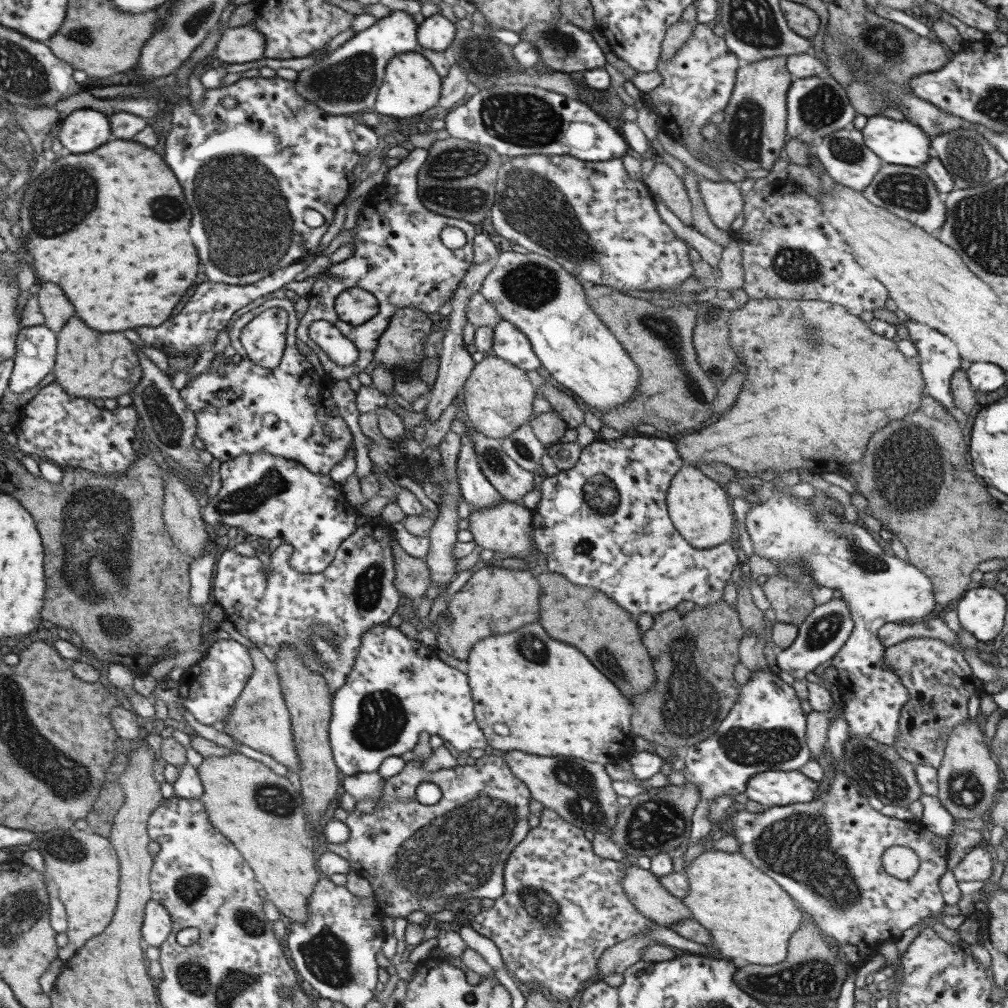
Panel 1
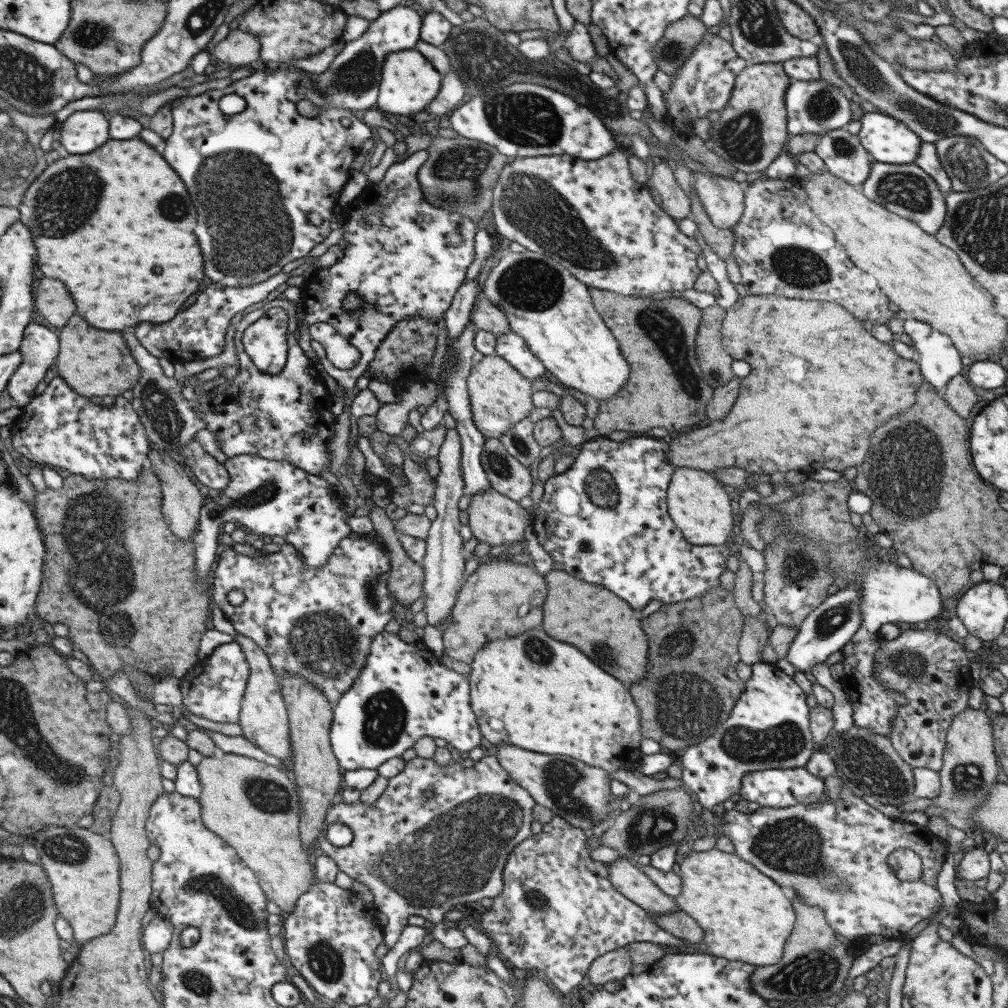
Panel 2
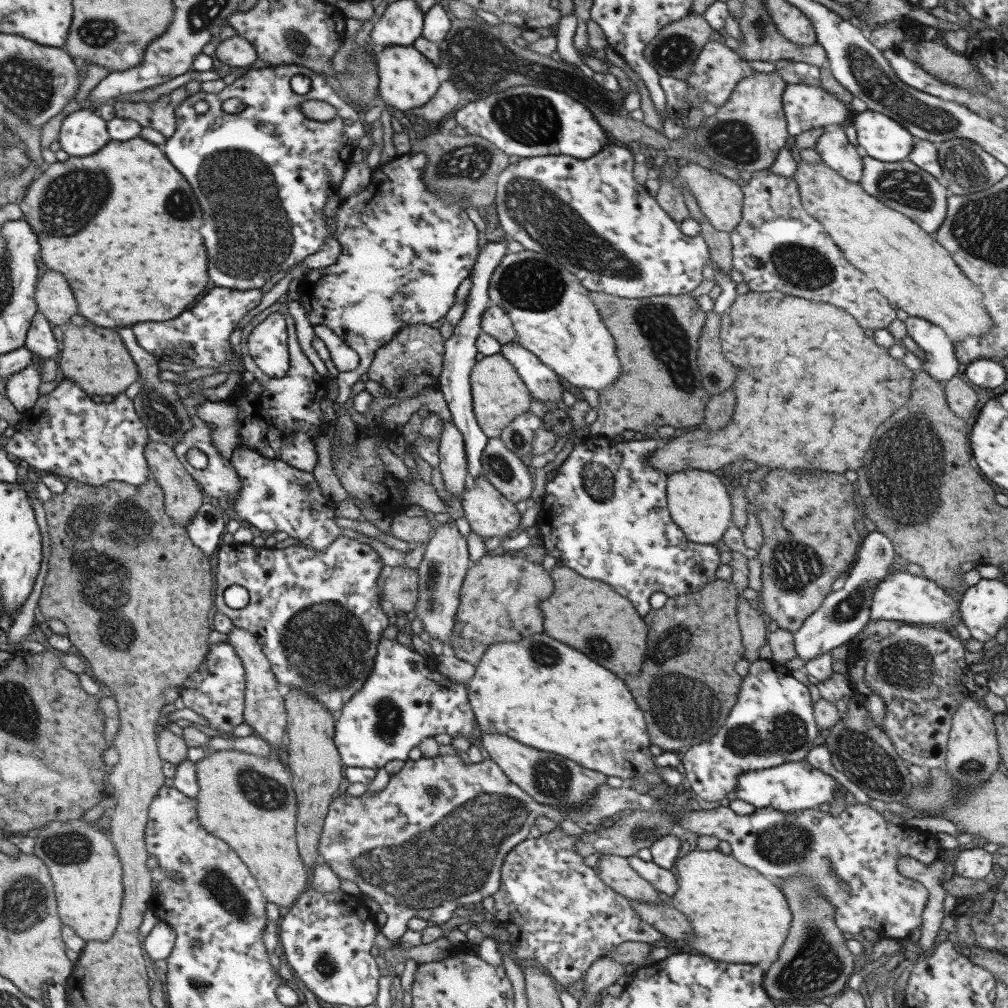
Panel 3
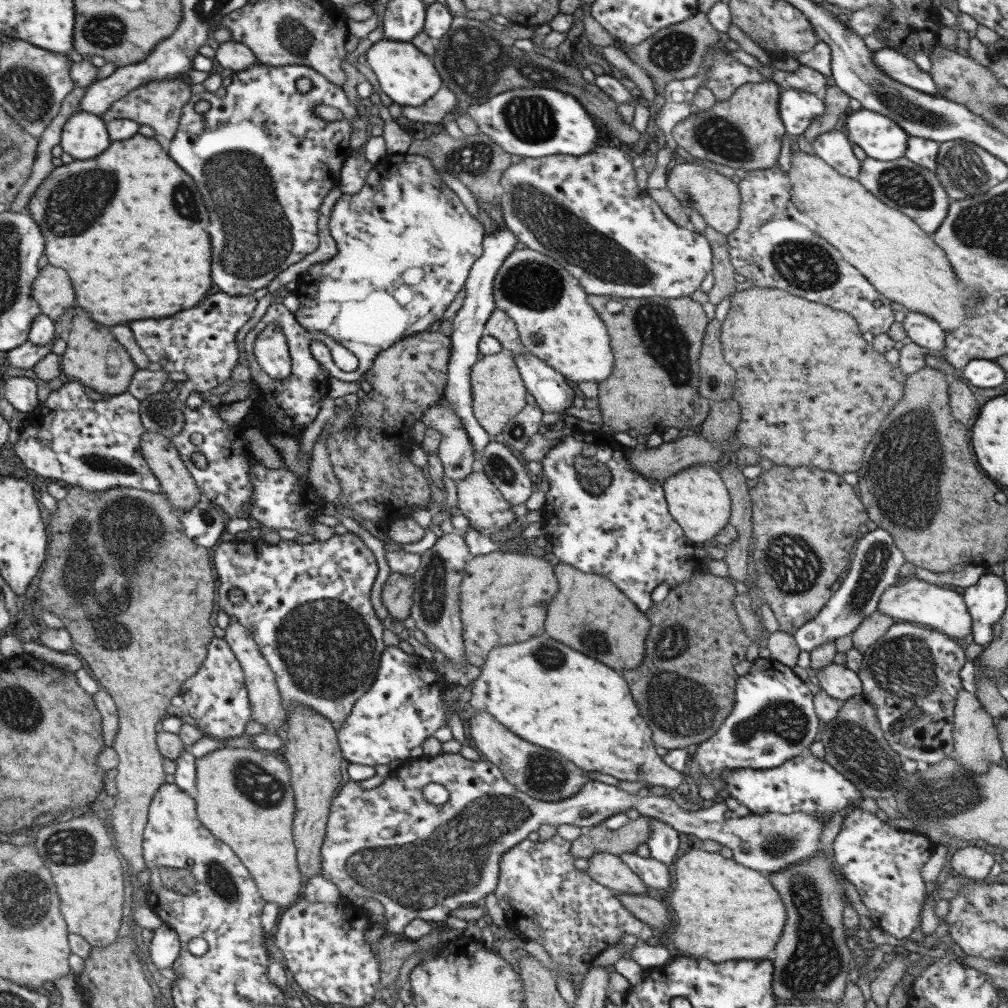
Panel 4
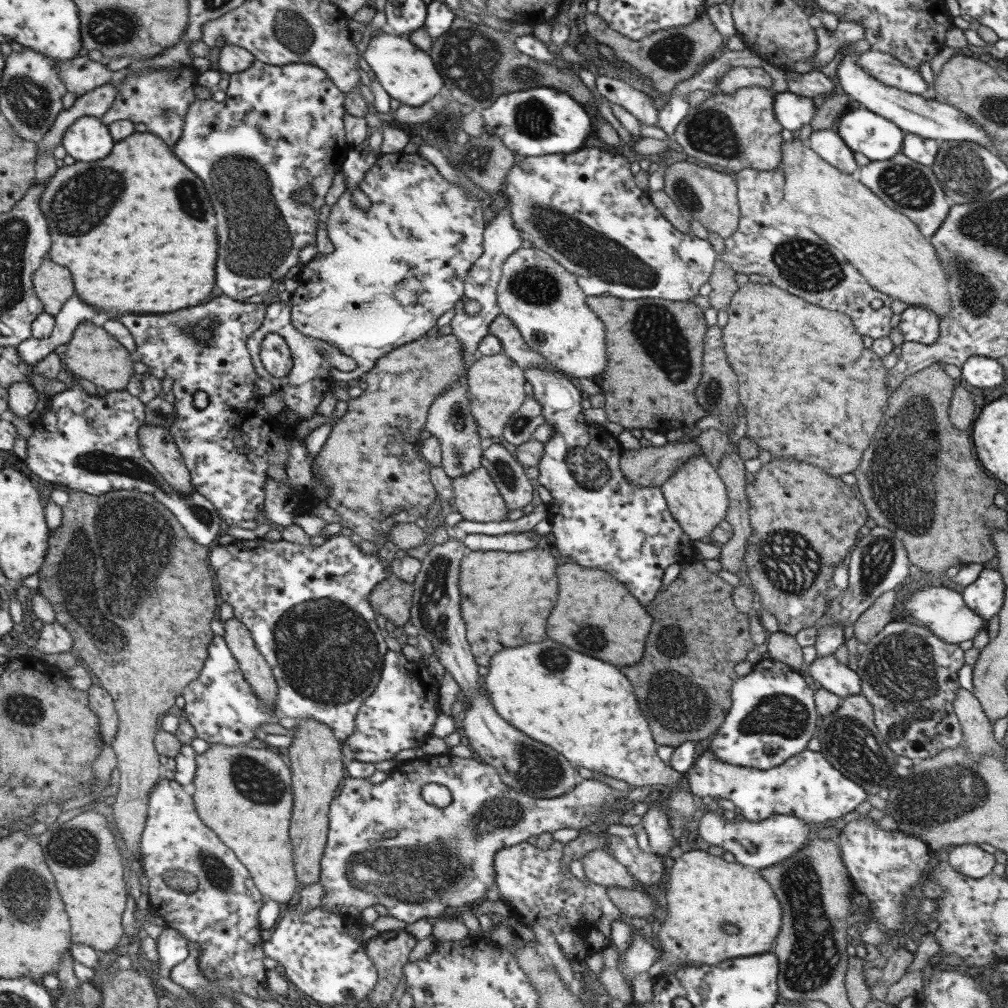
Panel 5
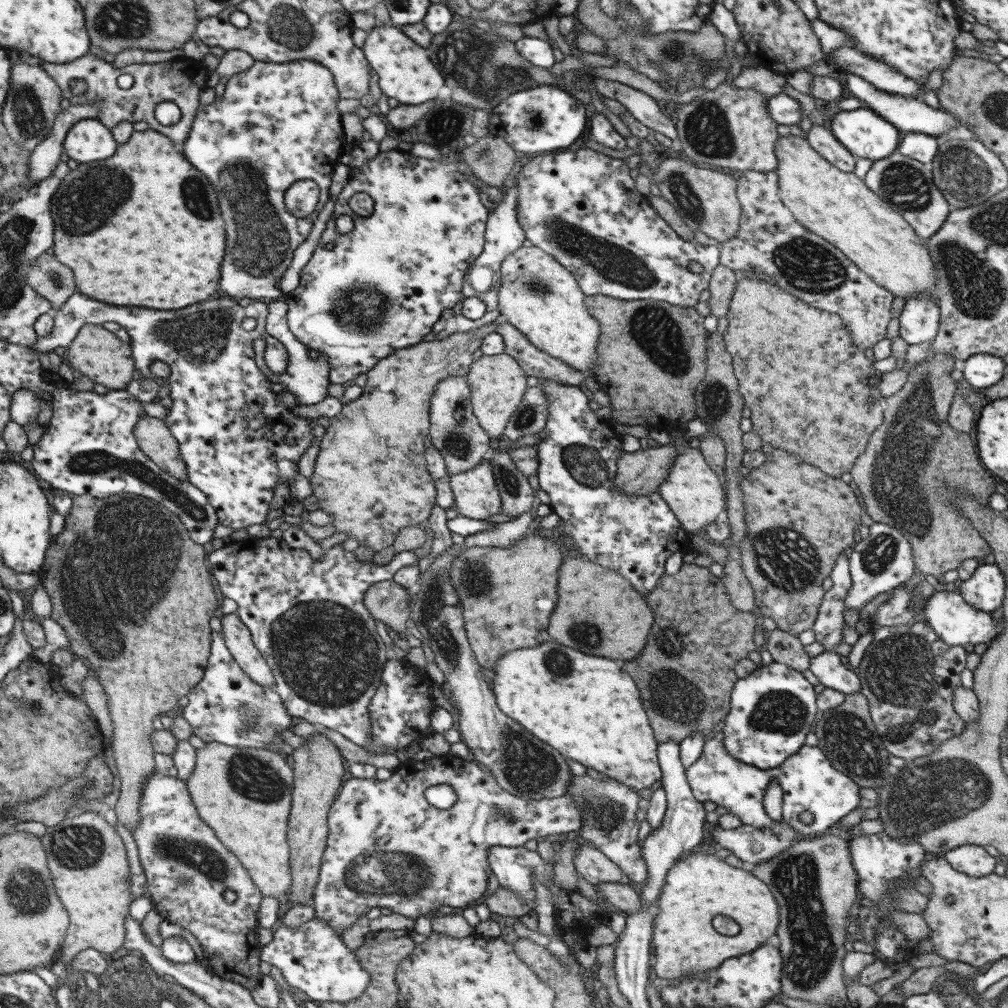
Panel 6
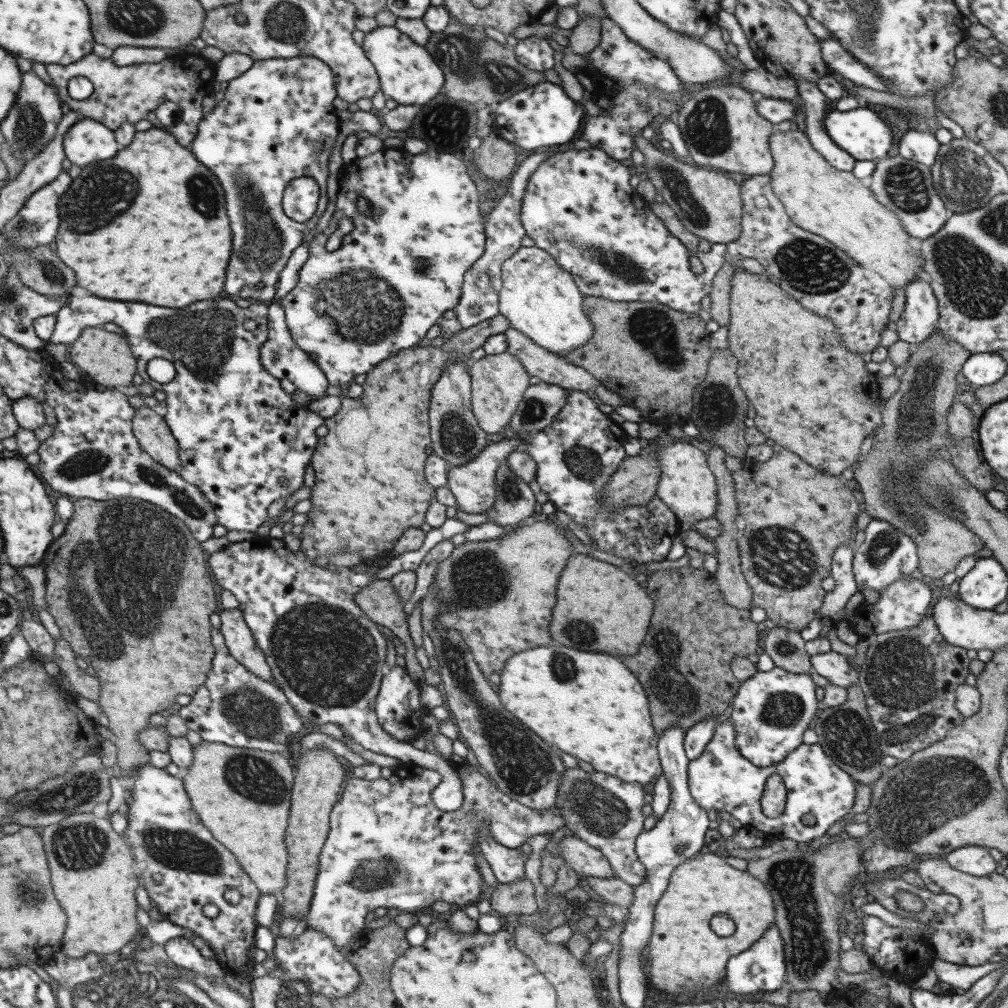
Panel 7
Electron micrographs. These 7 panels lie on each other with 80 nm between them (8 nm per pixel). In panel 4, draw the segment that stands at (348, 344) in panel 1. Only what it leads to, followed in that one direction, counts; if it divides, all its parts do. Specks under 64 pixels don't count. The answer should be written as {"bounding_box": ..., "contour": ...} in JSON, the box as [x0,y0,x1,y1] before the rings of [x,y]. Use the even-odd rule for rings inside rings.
{"bounding_box":[243,303,358,437],"contour":[[[271,303],[265,313],[260,318],[258,327],[267,326],[268,324],[277,324],[280,326],[281,332],[285,337],[288,353],[290,356],[290,373],[281,380],[269,379],[262,374],[255,365],[254,354],[252,353],[253,341],[257,328],[251,328],[243,339],[243,350],[246,354],[246,360],[248,369],[250,370],[250,381],[255,380],[257,388],[263,388],[258,390],[259,396],[265,400],[270,406],[268,412],[263,412],[263,415],[271,417],[273,424],[268,432],[271,434],[265,434],[268,437],[270,435],[283,435],[283,436],[295,436],[301,434],[303,429],[309,424],[317,414],[321,400],[327,394],[327,380],[328,377],[323,373],[323,370],[319,368],[319,363],[313,359],[311,352],[309,351],[309,344],[311,340],[318,340],[321,344],[325,344],[329,349],[332,361],[343,372],[353,372],[357,368],[358,360],[347,350],[343,348],[336,340],[333,340],[330,336],[325,336],[322,332],[309,332],[306,331],[295,320],[293,313],[282,303]]]}

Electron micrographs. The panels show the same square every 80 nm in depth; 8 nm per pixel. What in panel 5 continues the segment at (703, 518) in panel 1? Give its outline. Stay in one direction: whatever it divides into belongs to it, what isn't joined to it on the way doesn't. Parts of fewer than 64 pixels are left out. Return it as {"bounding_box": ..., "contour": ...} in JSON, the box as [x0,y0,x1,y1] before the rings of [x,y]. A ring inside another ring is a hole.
{"bounding_box":[659,456,728,541],"contour":[[[702,456],[690,457],[659,488],[673,520],[691,541],[707,541],[711,530],[725,518],[728,507],[725,486],[715,468]]]}

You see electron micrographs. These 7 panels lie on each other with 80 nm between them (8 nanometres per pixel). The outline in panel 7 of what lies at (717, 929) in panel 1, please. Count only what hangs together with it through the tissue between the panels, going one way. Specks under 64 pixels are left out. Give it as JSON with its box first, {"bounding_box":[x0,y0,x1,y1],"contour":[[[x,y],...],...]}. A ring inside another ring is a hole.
{"bounding_box":[641,853,773,995],"contour":[[[720,853],[697,854],[673,869],[666,889],[655,903],[651,938],[647,941],[647,946],[641,950],[646,981],[651,988],[674,995],[709,991],[718,987],[721,979],[725,977],[727,958],[747,950],[757,938],[761,938],[763,930],[766,931],[766,928],[773,922],[771,896],[763,888],[762,882],[747,876],[747,872],[735,870],[725,863],[724,855]],[[715,914],[729,916],[735,922],[735,934],[725,936],[725,938],[715,936],[709,930],[709,918]]]}

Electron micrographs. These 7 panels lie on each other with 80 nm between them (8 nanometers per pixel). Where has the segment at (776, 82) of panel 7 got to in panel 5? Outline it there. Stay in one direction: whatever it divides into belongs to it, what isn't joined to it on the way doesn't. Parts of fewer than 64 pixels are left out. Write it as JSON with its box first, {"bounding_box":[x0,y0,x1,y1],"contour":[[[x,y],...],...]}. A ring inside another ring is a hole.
{"bounding_box":[714,66,773,94],"contour":[[[734,66],[725,72],[716,84],[714,94],[731,94],[735,90],[747,86],[771,88],[773,80],[761,67]]]}

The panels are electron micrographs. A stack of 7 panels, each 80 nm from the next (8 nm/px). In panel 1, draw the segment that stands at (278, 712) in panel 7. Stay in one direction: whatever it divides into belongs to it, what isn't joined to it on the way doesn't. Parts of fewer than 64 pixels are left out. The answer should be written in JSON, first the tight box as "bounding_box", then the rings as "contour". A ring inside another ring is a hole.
{"bounding_box":[178,639,252,726],"contour":[[[219,639],[211,643],[205,654],[194,665],[183,671],[178,681],[181,705],[197,722],[215,726],[232,713],[242,687],[252,673],[252,662],[247,647],[233,639]]]}

